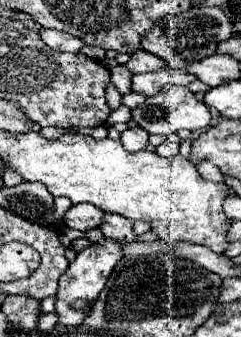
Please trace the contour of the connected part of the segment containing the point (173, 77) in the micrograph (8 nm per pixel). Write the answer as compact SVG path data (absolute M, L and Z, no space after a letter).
M159 68L155 72L145 72L145 74L135 74L131 78L131 92L141 92L145 96L157 94L161 88L169 84L179 84L187 86L191 84L193 78L191 74L185 74L181 70L169 70L169 68Z

